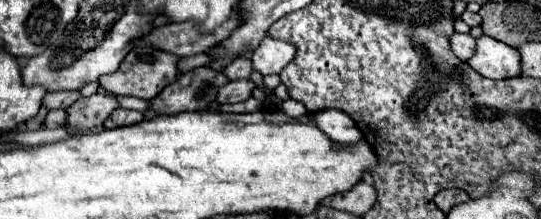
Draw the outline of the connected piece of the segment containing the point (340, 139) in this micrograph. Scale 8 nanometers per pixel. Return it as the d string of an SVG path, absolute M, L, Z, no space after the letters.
M337 109L315 113L315 123L323 133L327 133L337 143L351 145L361 139L361 133L355 127L353 119L347 113L341 113Z

